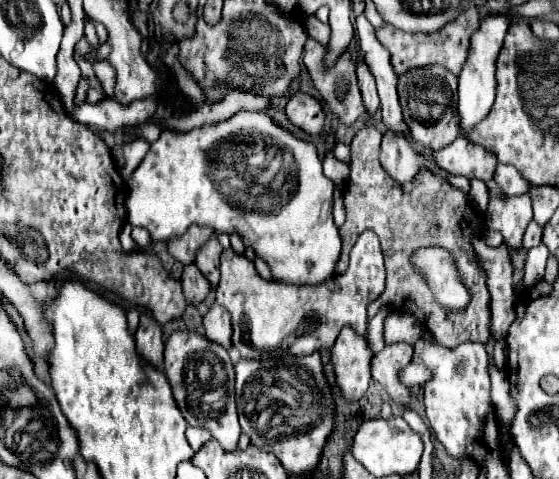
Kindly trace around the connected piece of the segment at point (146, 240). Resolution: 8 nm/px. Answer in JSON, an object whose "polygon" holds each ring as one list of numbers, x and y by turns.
{"polygon":[[133,228,133,232,131,232,131,238,135,240,135,244,137,244,139,248,147,248,147,246,151,244,149,232,147,232,145,228]]}

